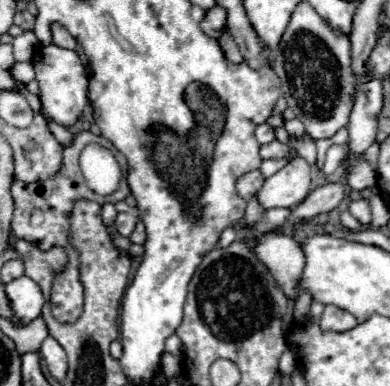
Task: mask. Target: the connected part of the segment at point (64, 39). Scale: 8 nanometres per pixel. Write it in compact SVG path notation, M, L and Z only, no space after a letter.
M52 24L50 30L52 30L52 42L54 42L56 46L72 48L72 50L76 48L76 40L70 36L70 32L68 32L62 24Z

